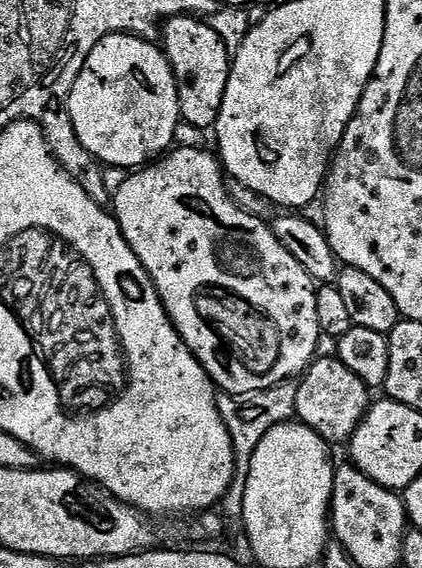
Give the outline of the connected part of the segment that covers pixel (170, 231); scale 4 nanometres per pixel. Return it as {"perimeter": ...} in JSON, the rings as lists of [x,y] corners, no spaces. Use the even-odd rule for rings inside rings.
{"perimeter":[[[178,147],[169,155],[131,172],[120,191],[112,195],[112,216],[118,220],[118,226],[128,247],[132,247],[136,259],[140,259],[140,263],[148,271],[174,329],[182,336],[182,343],[194,354],[203,372],[217,388],[219,385],[224,392],[231,393],[232,398],[239,399],[245,393],[264,391],[291,380],[295,375],[305,373],[311,361],[315,360],[317,343],[323,335],[318,314],[318,289],[314,278],[308,271],[304,271],[302,264],[292,259],[288,251],[284,251],[283,245],[276,239],[273,228],[267,222],[265,225],[261,216],[242,209],[230,198],[227,182],[222,182],[224,170],[217,156],[213,152],[205,153],[204,150],[202,147]]]}

